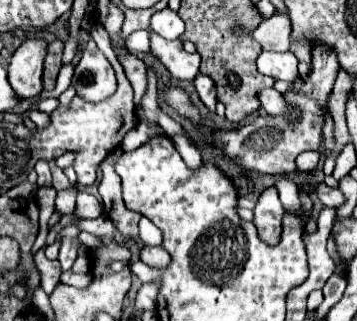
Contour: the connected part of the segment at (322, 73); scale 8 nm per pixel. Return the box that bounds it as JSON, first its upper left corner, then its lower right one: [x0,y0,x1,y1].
[215,42,337,176]

